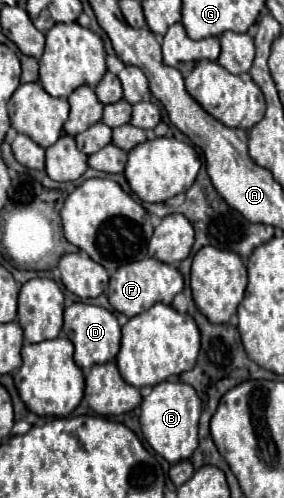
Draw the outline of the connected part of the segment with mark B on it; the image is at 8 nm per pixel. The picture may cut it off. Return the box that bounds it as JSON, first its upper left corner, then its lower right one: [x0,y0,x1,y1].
[140,381,200,463]

